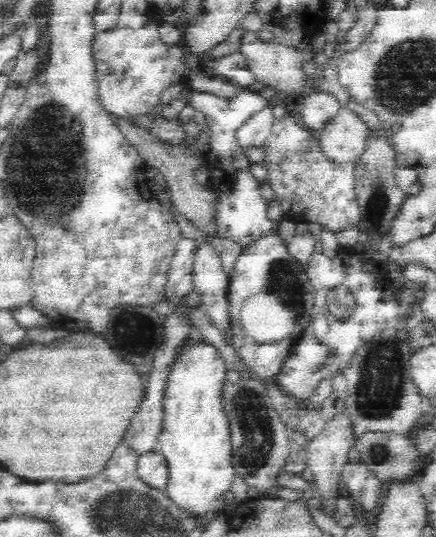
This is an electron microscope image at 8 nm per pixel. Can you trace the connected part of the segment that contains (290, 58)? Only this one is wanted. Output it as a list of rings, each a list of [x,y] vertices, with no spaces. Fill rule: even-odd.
[[[237,29],[243,32],[239,52],[244,56],[248,69],[252,72],[255,82],[261,86],[276,89],[284,95],[298,95],[298,99],[304,98],[303,89],[309,83],[309,79],[303,71],[306,63],[305,52],[295,50],[290,46],[283,46],[273,41],[264,42],[258,38],[258,32],[252,30]]]

